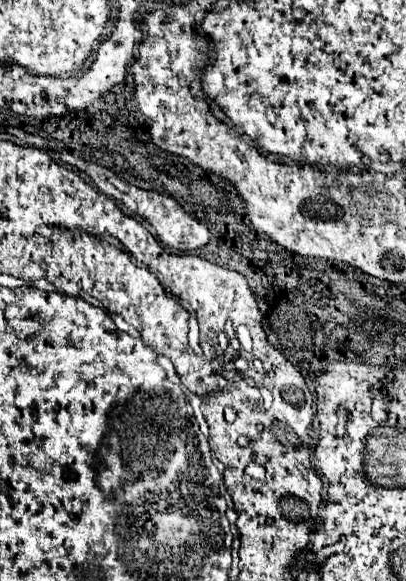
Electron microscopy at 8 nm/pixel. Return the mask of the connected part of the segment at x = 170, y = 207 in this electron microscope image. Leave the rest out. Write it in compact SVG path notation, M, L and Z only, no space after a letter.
M110 185L110 187L106 189L106 193L108 193L112 199L122 201L132 213L136 213L136 215L140 215L144 221L148 221L148 223L156 229L160 241L162 241L166 247L172 247L174 251L188 253L188 251L200 249L200 247L206 245L208 239L210 239L210 231L208 231L206 225L202 225L202 223L198 223L196 219L192 219L174 199L164 197L164 195L160 195L158 191L144 191L144 189L138 189L138 187L134 187L134 185L128 185L126 191L118 191L116 187Z

